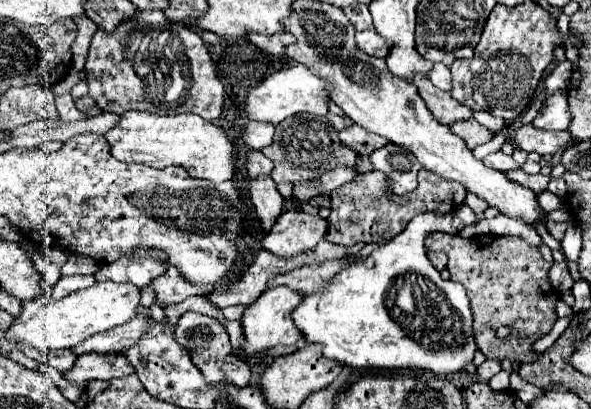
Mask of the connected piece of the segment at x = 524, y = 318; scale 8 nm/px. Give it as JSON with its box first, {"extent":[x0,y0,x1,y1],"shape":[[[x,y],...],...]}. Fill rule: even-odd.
{"extent":[425,233,561,363],"shape":[[[433,233],[427,241],[425,247],[431,251],[445,251],[449,257],[447,269],[451,273],[451,281],[457,281],[465,287],[467,297],[471,301],[471,309],[473,309],[473,331],[475,331],[475,339],[477,339],[477,347],[479,351],[487,357],[487,359],[509,359],[511,363],[533,363],[537,361],[541,355],[533,351],[533,343],[541,337],[547,335],[553,327],[553,323],[557,321],[557,313],[555,313],[555,305],[561,299],[561,295],[553,289],[551,281],[549,281],[549,263],[541,257],[537,247],[527,245],[521,237],[513,237],[513,235],[485,235],[485,237],[461,237],[461,235],[449,235],[449,233]],[[501,325],[511,325],[513,333],[507,339],[497,339],[495,331]]]}

